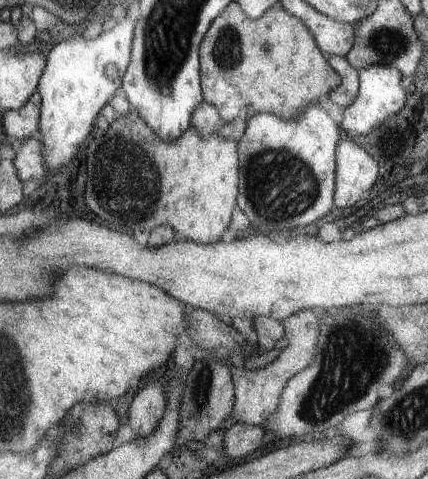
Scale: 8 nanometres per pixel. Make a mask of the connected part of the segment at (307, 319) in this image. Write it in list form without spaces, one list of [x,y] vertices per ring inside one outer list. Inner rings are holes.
[[[317,310],[296,311],[283,322],[284,337],[288,340],[288,346],[274,353],[273,360],[269,364],[252,370],[238,367],[232,369],[232,379],[235,383],[235,405],[232,407],[234,419],[247,425],[261,426],[277,410],[285,382],[312,362],[316,339],[320,333],[320,319],[321,315]]]

